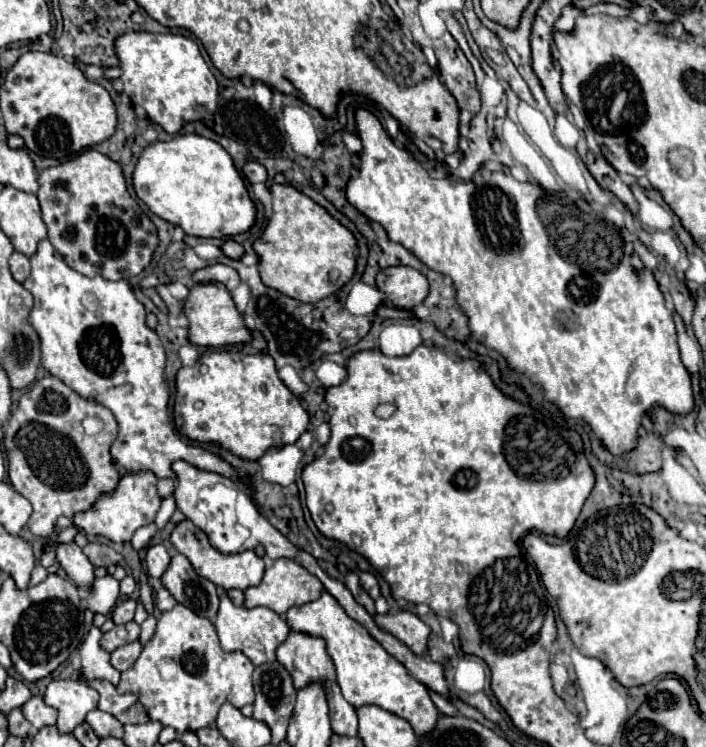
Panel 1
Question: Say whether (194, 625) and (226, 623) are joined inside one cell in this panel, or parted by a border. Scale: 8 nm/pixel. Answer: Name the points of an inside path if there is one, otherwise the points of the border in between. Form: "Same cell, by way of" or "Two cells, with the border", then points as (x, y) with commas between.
Two cells, with the border (213, 621), (222, 648), (229, 653), (241, 652), (242, 654), (245, 654), (245, 657), (248, 657), (249, 661), (252, 662), (252, 664), (255, 667)

